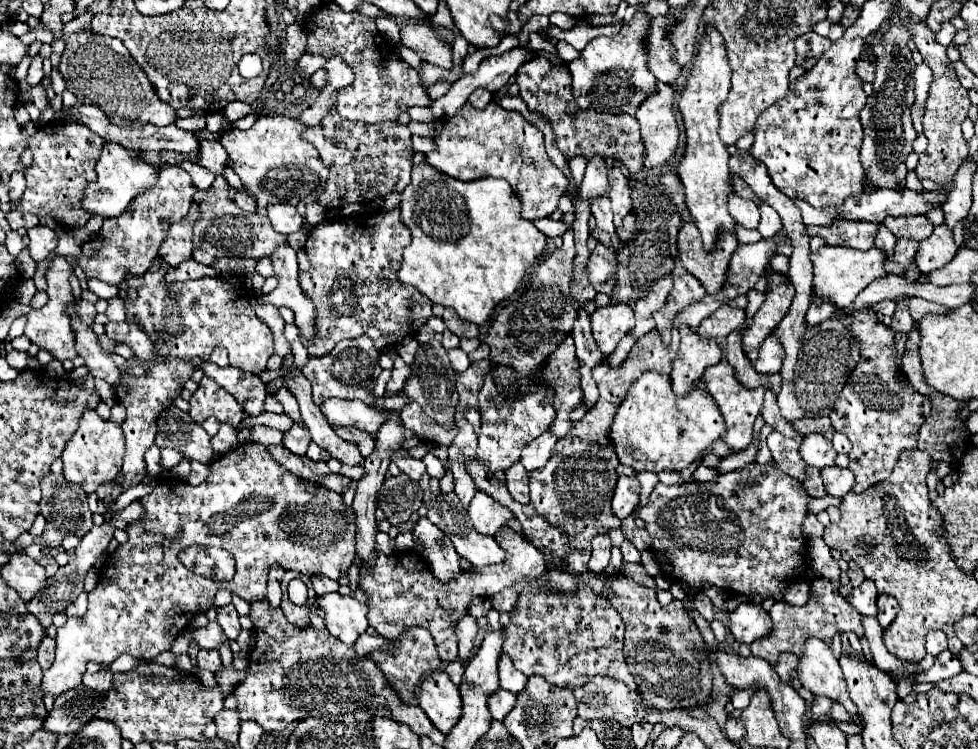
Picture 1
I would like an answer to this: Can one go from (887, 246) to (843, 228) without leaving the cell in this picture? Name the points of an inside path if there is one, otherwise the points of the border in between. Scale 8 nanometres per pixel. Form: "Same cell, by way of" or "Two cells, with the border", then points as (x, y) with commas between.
Two cells, with the border (874, 246), (874, 235), (876, 235), (877, 233), (878, 224)

